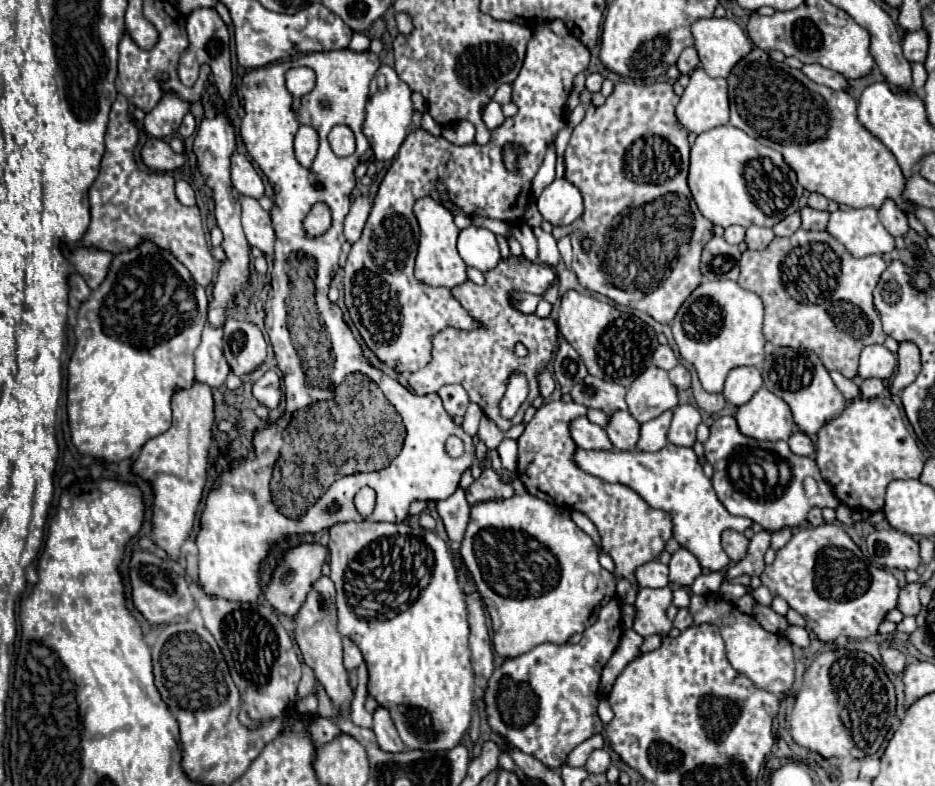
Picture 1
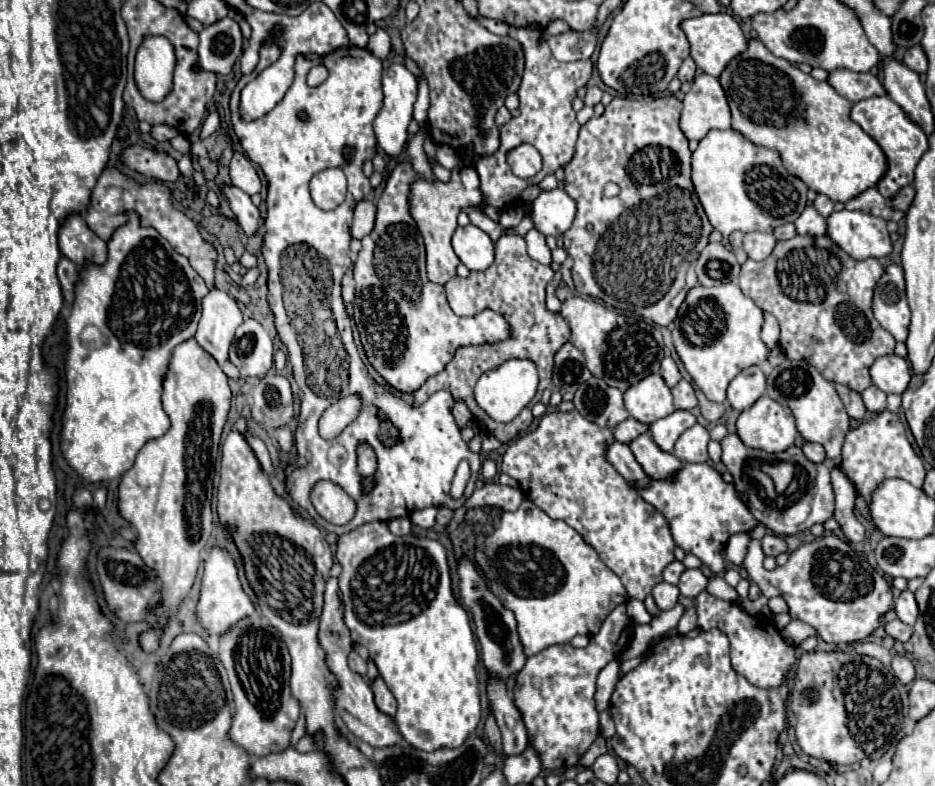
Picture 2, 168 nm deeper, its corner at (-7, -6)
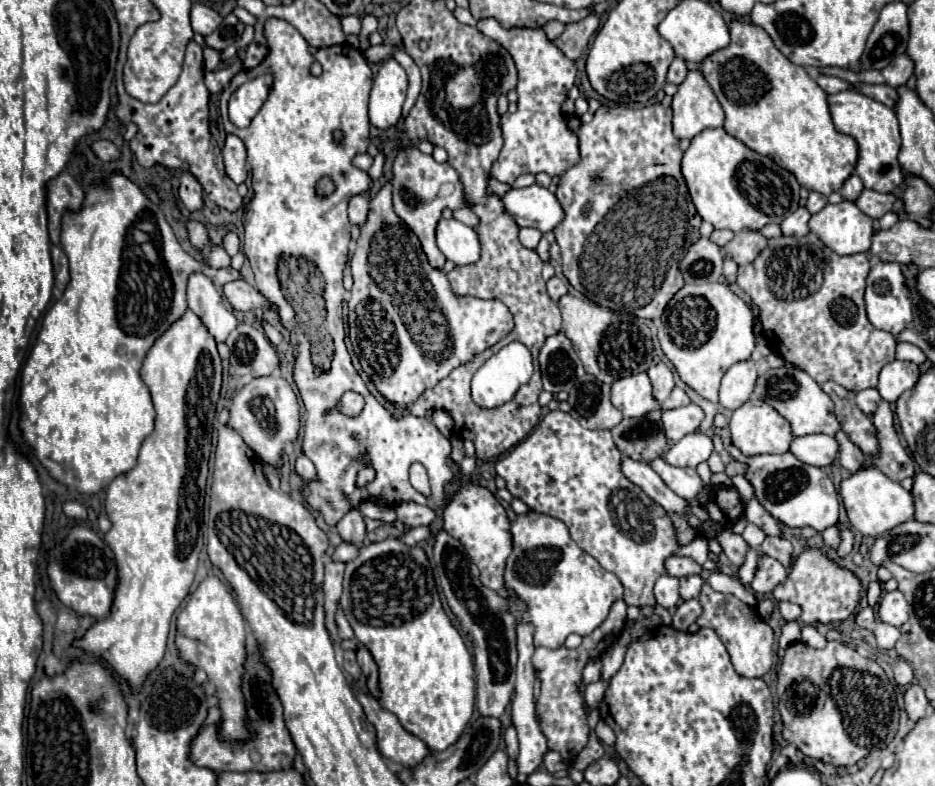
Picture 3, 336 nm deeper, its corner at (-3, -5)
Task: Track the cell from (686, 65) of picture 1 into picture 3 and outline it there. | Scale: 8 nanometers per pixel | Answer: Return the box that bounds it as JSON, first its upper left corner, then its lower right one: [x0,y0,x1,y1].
[668,57,688,85]

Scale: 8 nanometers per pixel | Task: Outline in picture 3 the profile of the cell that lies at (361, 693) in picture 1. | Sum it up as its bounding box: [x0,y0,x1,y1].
[336,606,354,639]

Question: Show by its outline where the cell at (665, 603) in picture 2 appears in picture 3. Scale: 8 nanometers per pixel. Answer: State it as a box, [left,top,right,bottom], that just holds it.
[654,575,680,609]

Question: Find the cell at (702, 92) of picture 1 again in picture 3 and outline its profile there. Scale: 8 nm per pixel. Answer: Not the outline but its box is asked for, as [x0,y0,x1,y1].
[672,71,724,139]

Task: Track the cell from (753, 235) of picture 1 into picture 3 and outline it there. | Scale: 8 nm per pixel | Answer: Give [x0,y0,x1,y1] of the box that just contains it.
[724,229,768,265]

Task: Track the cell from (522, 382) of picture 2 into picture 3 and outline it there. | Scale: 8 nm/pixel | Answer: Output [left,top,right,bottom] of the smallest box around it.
[472,341,532,409]

